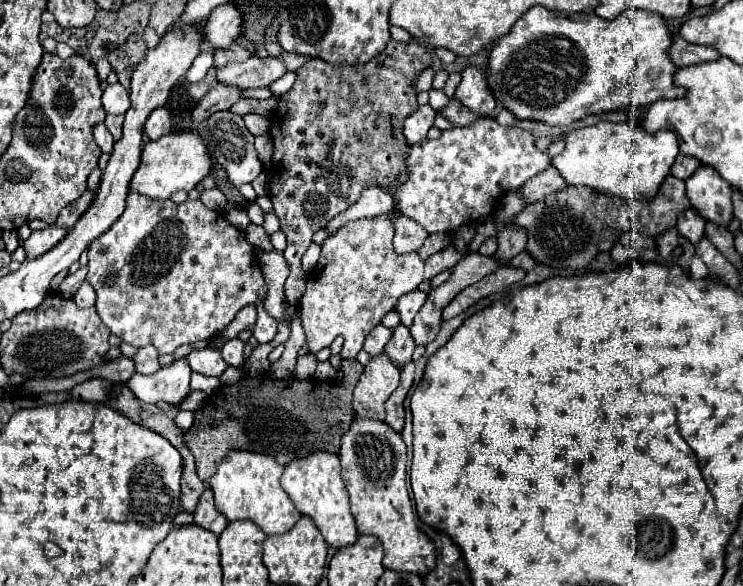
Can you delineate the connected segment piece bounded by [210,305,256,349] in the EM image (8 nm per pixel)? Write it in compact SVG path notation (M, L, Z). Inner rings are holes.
M246 305L246 307L242 307L240 311L238 311L238 315L236 315L236 319L230 323L230 327L228 327L228 331L224 333L224 337L222 337L222 341L218 341L218 343L210 343L210 347L222 347L222 343L226 341L226 339L230 339L230 337L236 337L242 329L246 329L246 327L254 327L254 323L256 323L256 309L254 309L254 305Z

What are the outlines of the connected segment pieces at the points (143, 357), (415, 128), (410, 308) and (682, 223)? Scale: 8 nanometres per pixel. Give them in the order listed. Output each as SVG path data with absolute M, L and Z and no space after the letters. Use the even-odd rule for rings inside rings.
M154 345L142 347L138 351L138 355L134 357L134 363L136 363L136 371L138 373L144 373L144 375L156 373L160 365L158 365L158 351L154 349Z
M420 105L410 117L404 121L404 135L410 143L418 143L426 139L426 131L432 127L436 111L430 105Z
M418 289L406 293L406 295L398 301L396 311L398 311L400 319L402 319L402 325L406 325L406 327L412 325L416 313L418 313L420 307L424 305L424 301L426 301L426 293L424 293L424 291L418 291Z
M688 209L686 213L682 213L680 217L678 217L678 231L690 241L690 243L698 243L700 239L702 239L702 235L704 235L704 219L694 211L694 209Z

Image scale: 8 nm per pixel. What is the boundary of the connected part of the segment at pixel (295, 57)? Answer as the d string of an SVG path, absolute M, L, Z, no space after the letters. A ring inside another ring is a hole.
M280 53L280 57L286 61L286 67L288 67L288 71L296 71L296 69L300 69L302 65L306 65L306 63L310 63L314 57L302 57L302 55L298 55L298 53Z

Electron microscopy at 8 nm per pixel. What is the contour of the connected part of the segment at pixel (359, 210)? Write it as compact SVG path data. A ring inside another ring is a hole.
M368 185L368 187L362 189L362 193L360 193L360 197L354 205L350 205L344 213L336 215L326 225L326 229L322 229L314 235L314 241L318 245L322 245L322 241L328 239L336 229L340 229L342 223L350 223L350 221L372 217L372 215L380 215L380 213L386 213L390 209L394 209L394 201L392 201L390 193L386 193L382 185Z

